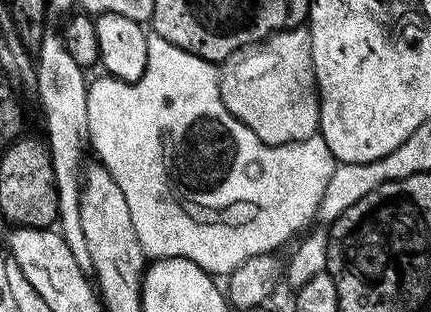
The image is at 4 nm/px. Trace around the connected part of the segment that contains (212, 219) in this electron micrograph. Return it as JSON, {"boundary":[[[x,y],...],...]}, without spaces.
{"boundary":[[[155,34],[147,35],[146,41],[148,42],[148,62],[144,74],[135,84],[117,80],[115,76],[109,74],[102,74],[99,80],[89,81],[86,90],[88,144],[89,147],[90,144],[94,147],[94,152],[98,155],[95,157],[108,170],[116,186],[120,186],[124,199],[128,202],[128,210],[132,214],[132,226],[136,226],[136,238],[140,238],[140,246],[147,257],[188,259],[189,262],[202,267],[204,271],[222,278],[235,272],[245,260],[255,256],[274,254],[281,244],[288,243],[290,239],[293,241],[307,227],[306,222],[315,217],[320,198],[324,196],[324,186],[328,186],[328,178],[332,178],[336,161],[332,150],[328,150],[320,134],[310,136],[300,144],[266,144],[260,138],[256,138],[256,134],[252,134],[252,130],[248,130],[248,126],[244,126],[244,122],[240,122],[224,106],[218,89],[218,68],[213,63],[196,57],[195,54],[186,53],[184,49],[174,46]]]}

